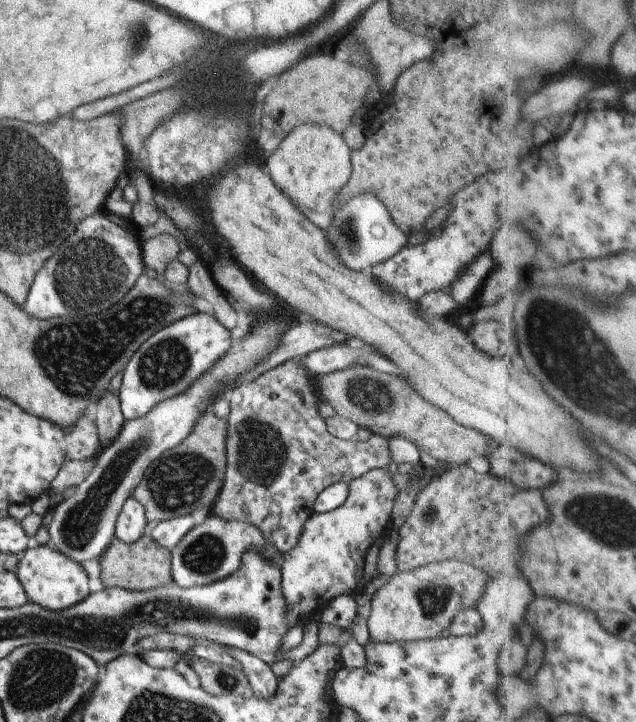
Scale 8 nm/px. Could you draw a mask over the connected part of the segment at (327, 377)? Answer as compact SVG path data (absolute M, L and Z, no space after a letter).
M354 364L334 373L313 376L317 396L328 403L339 416L352 420L376 435L392 440L394 437L409 439L419 450L423 450L438 461L440 466L450 469L466 465L474 458L486 456L484 448L494 446L480 432L456 424L446 412L422 400L407 382L364 365Z

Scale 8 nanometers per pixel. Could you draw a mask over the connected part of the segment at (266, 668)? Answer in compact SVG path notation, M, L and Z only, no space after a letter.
M232 647L224 648L234 659L238 659L248 683L254 691L254 697L263 700L272 699L276 695L277 678L273 674L266 658Z

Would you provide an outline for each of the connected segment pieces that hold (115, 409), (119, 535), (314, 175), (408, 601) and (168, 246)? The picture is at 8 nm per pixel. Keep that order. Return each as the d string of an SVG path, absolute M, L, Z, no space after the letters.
M109 390L103 395L96 408L98 409L95 422L97 438L104 451L118 439L126 421L119 406L119 399Z
M131 497L124 504L118 516L115 525L115 538L121 542L133 544L143 536L146 525L144 506Z
M302 124L282 140L266 166L276 186L287 193L288 200L292 198L296 202L297 209L300 203L310 210L332 214L336 194L352 176L352 152L344 136L327 124Z
M446 560L433 563L414 571L397 571L391 578L372 596L372 611L368 618L368 631L370 639L382 642L412 642L440 637L442 630L450 628L452 618L461 609L474 607L475 603L483 596L485 585L490 576L486 572L468 565L464 561Z
M158 234L146 240L142 245L144 265L156 272L157 280L167 284L164 272L166 272L168 264L178 258L181 250L183 250L183 247L174 236Z

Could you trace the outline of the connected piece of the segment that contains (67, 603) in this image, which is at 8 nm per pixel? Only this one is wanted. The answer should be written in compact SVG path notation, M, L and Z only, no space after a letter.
M32 544L19 558L18 571L15 575L22 584L30 603L35 603L43 610L61 612L84 601L90 594L87 573L76 562L69 560L63 553L47 548L46 544Z

